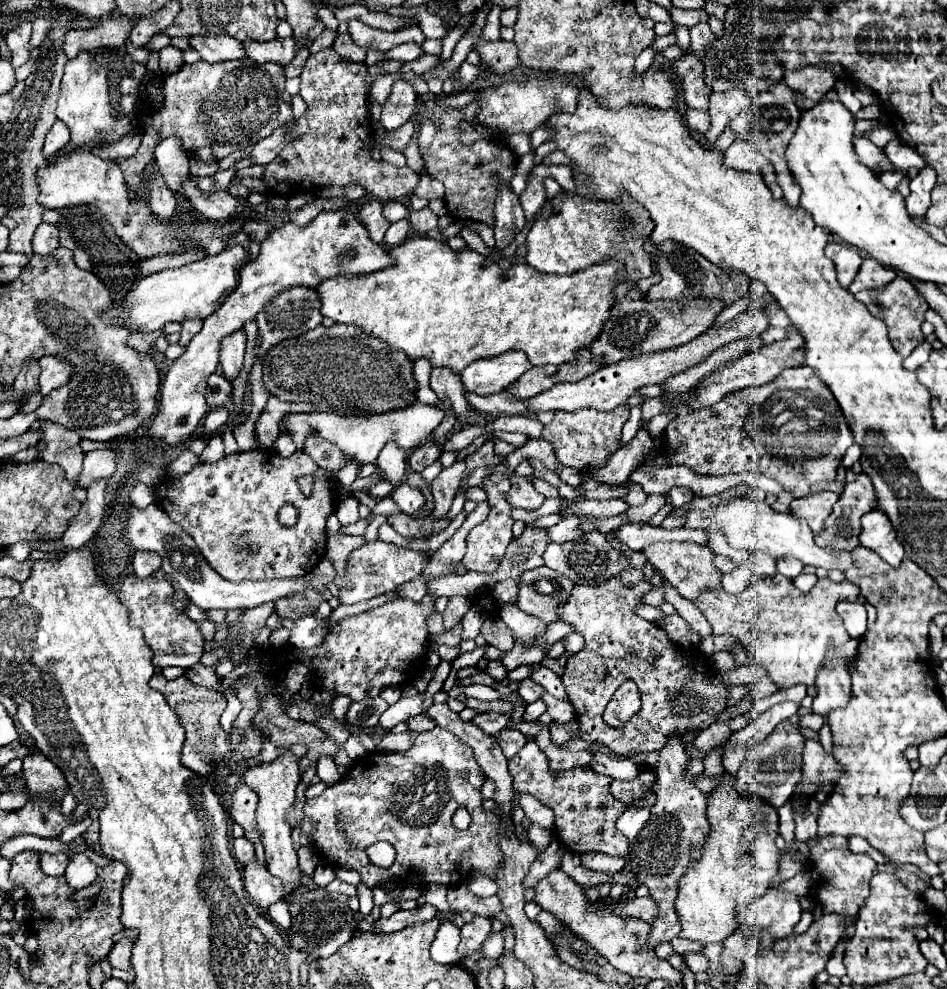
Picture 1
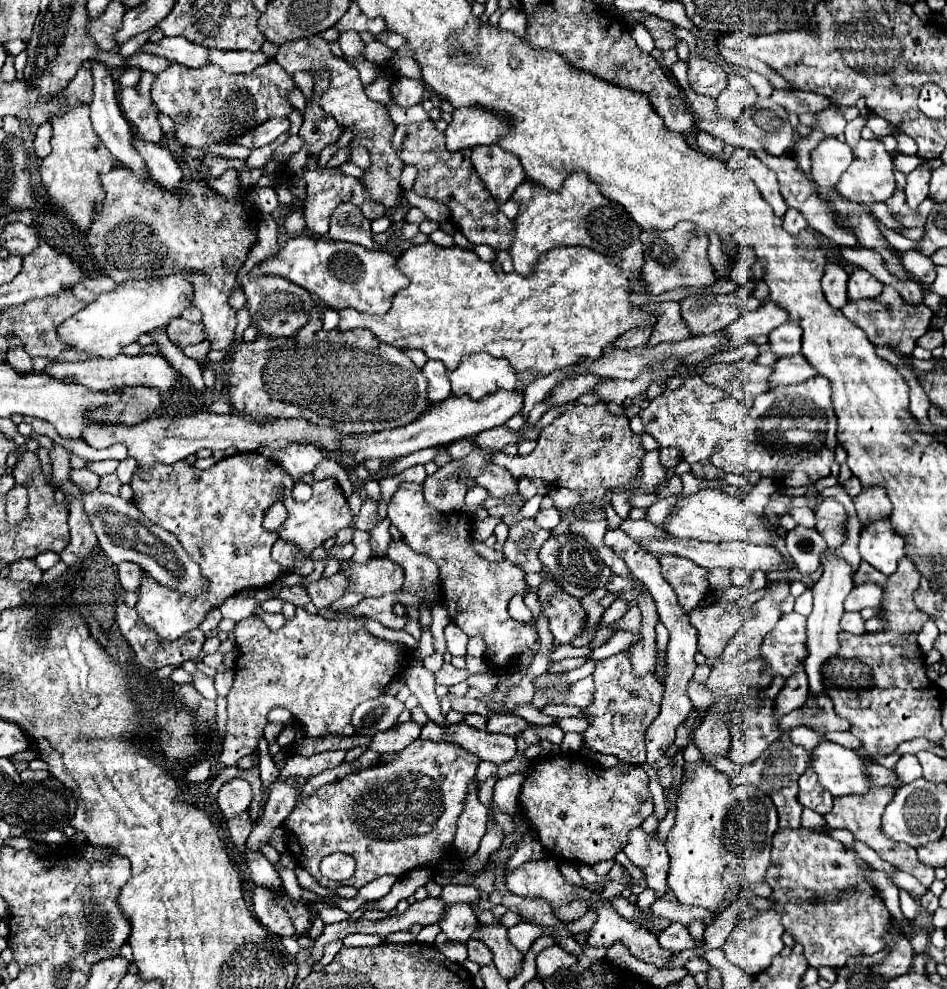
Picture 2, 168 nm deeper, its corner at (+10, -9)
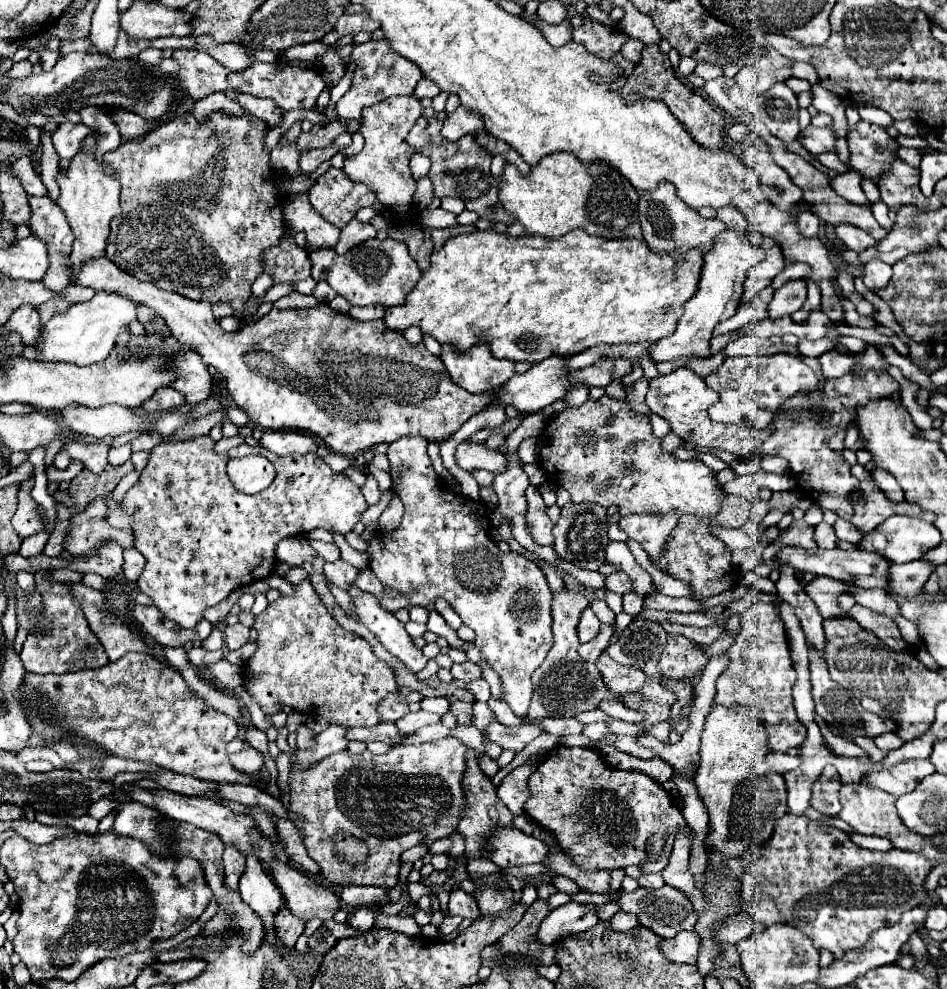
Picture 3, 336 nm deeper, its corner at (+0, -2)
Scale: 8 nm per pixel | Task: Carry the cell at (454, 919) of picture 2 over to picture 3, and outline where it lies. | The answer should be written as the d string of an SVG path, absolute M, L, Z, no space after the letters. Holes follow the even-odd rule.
M462 888L453 889L450 892L448 913L454 916L462 916L462 918L472 918L472 920L476 920L480 916L476 898L472 894L464 892Z

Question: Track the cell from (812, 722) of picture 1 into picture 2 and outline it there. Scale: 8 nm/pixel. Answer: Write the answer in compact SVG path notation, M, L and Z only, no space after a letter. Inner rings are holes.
M828 731L822 735L824 739L832 741L832 743L840 743L842 747L850 747L850 749L856 749L858 745L858 739L854 739L852 733L836 733L836 731Z

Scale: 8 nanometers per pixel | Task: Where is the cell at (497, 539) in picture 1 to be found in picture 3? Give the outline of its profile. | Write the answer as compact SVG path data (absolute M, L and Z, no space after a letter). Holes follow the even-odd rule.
M404 436L404 438L400 438L400 440L396 440L396 442L390 444L388 458L390 458L390 462L392 462L392 474L398 476L398 482L400 482L400 492L398 492L398 494L400 494L400 498L402 498L402 502L404 502L406 512L404 512L402 524L400 524L396 530L392 530L392 532L382 532L382 534L380 534L380 530L374 532L374 536L372 536L372 540L368 542L368 548L366 548L366 554L368 554L368 558L370 558L370 570L374 570L374 574L378 576L378 580L380 580L384 586L388 586L388 588L392 588L394 592L406 596L406 598L410 600L412 606L424 606L424 608L426 608L426 606L434 604L436 598L448 600L450 606L460 614L462 622L474 630L474 634L476 634L474 644L480 648L482 658L484 658L484 660L496 670L496 674L500 676L502 688L504 688L504 700L506 700L506 704L512 708L512 712L514 712L516 716L522 716L522 718L524 718L524 716L528 714L528 706L530 706L530 698L532 698L532 682L530 682L530 676L532 676L532 672L544 662L548 650L552 648L552 614L550 614L552 590L550 590L550 586L548 586L548 582L546 582L544 572L542 572L532 560L528 560L528 558L524 558L524 556L518 556L518 554L504 554L504 552L500 552L497 542L494 542L494 538L492 538L492 526L487 505L482 504L481 500L474 501L466 496L462 496L462 494L454 494L454 492L446 486L446 482L440 480L440 478L434 474L432 462L430 462L430 458L428 458L428 454L426 454L426 446L428 446L428 440L416 438L416 436Z

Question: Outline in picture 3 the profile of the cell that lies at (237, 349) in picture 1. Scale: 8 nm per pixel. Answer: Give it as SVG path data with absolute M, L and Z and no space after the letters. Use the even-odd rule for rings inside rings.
M184 112L176 118L172 118L170 122L160 124L158 128L152 130L152 134L148 134L148 138L142 138L140 142L124 142L120 144L114 152L108 152L102 157L105 170L114 177L118 176L120 184L122 184L122 194L120 194L120 204L122 204L122 218L114 218L112 220L112 230L110 230L110 238L108 238L108 248L106 248L106 258L112 260L118 268L122 268L124 272L136 276L142 282L152 282L154 286L168 290L168 292L176 292L182 294L190 300L208 300L208 302L230 302L236 310L236 316L242 316L242 308L244 302L248 300L248 296L252 294L252 284L254 280L264 272L264 260L262 260L262 252L276 246L276 242L280 242L282 234L284 234L284 218L282 218L282 202L280 202L280 194L278 188L274 186L274 182L282 180L282 176L270 168L270 152L266 152L264 148L264 138L268 134L268 122L264 120L252 120L250 116L228 116L222 112L214 112L204 124L200 124L190 112Z

